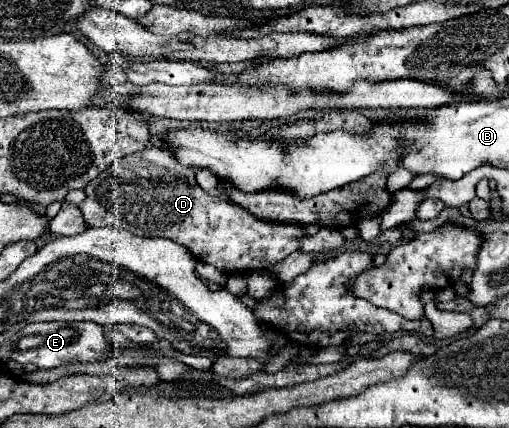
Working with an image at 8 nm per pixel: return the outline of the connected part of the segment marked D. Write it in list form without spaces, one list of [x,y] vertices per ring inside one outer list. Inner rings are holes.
[[[159,148],[147,152],[113,162],[85,186],[87,198],[79,208],[89,226],[123,226],[141,236],[167,236],[225,274],[263,270],[269,262],[275,264],[299,250],[303,232],[297,224],[259,220],[241,206],[203,192],[195,182],[195,168],[179,164],[173,152]],[[147,152],[155,162],[145,158]]]

